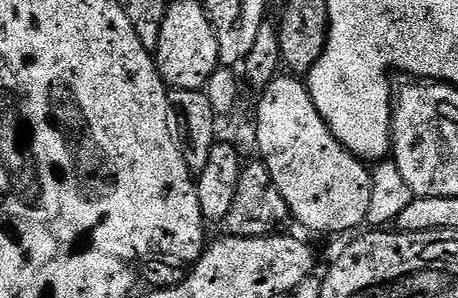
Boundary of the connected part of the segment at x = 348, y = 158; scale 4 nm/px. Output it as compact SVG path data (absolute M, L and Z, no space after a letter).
M277 76L271 84L263 87L262 93L264 94L260 98L260 104L256 108L255 128L256 128L256 143L258 145L258 154L262 159L265 166L268 167L268 171L272 173L272 179L278 184L278 188L282 192L282 196L286 200L288 205L289 215L293 219L296 218L305 226L308 230L313 230L316 234L344 234L347 230L352 230L355 226L364 226L368 220L368 213L370 212L370 196L372 195L372 170L369 169L361 159L356 155L344 149L344 145L339 142L334 135L332 135L332 129L324 122L324 118L318 112L318 108L314 104L312 99L312 93L309 92L307 85L299 77L296 76Z

